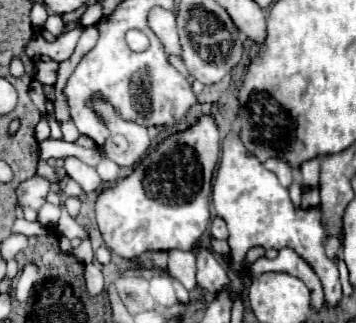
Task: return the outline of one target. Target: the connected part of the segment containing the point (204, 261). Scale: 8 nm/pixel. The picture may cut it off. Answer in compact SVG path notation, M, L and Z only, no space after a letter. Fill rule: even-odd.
M206 247L196 249L196 261L198 261L198 273L196 273L196 281L202 289L210 291L210 293L218 293L220 289L224 289L230 279L226 269L220 265L220 261L214 257L214 253Z

